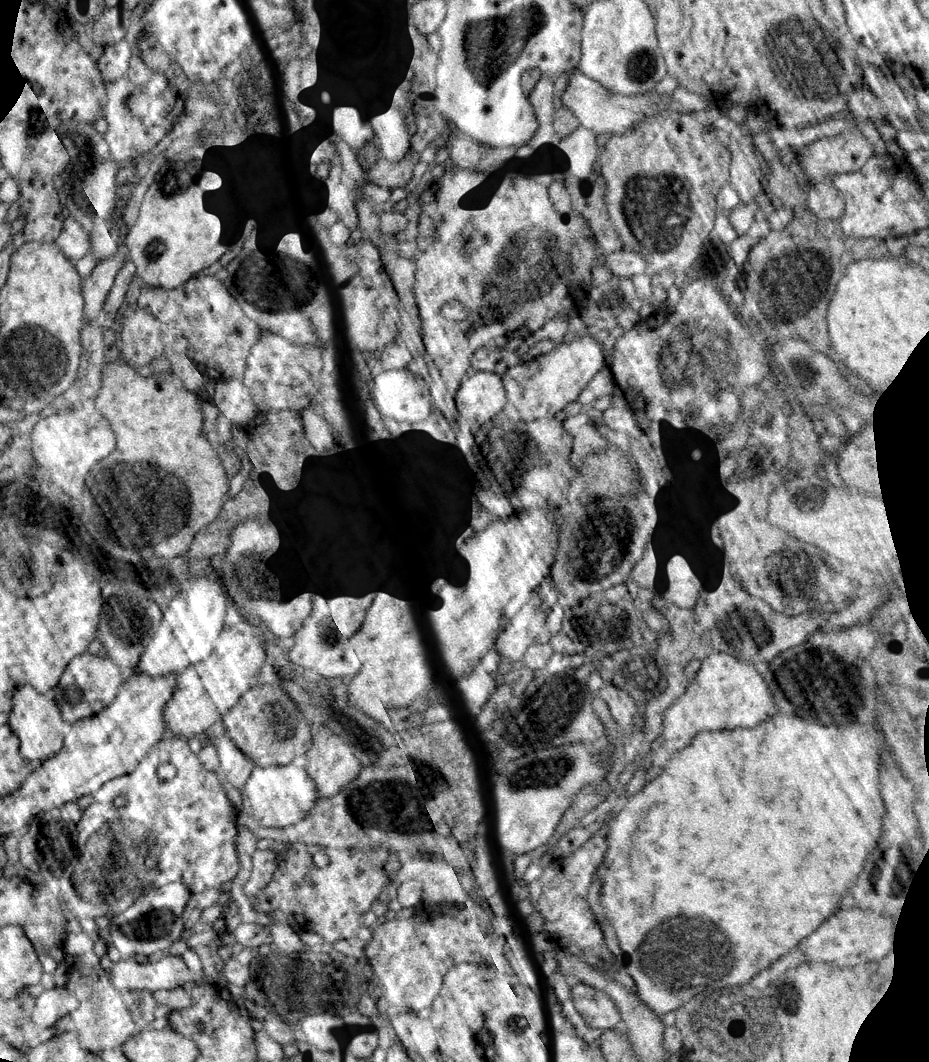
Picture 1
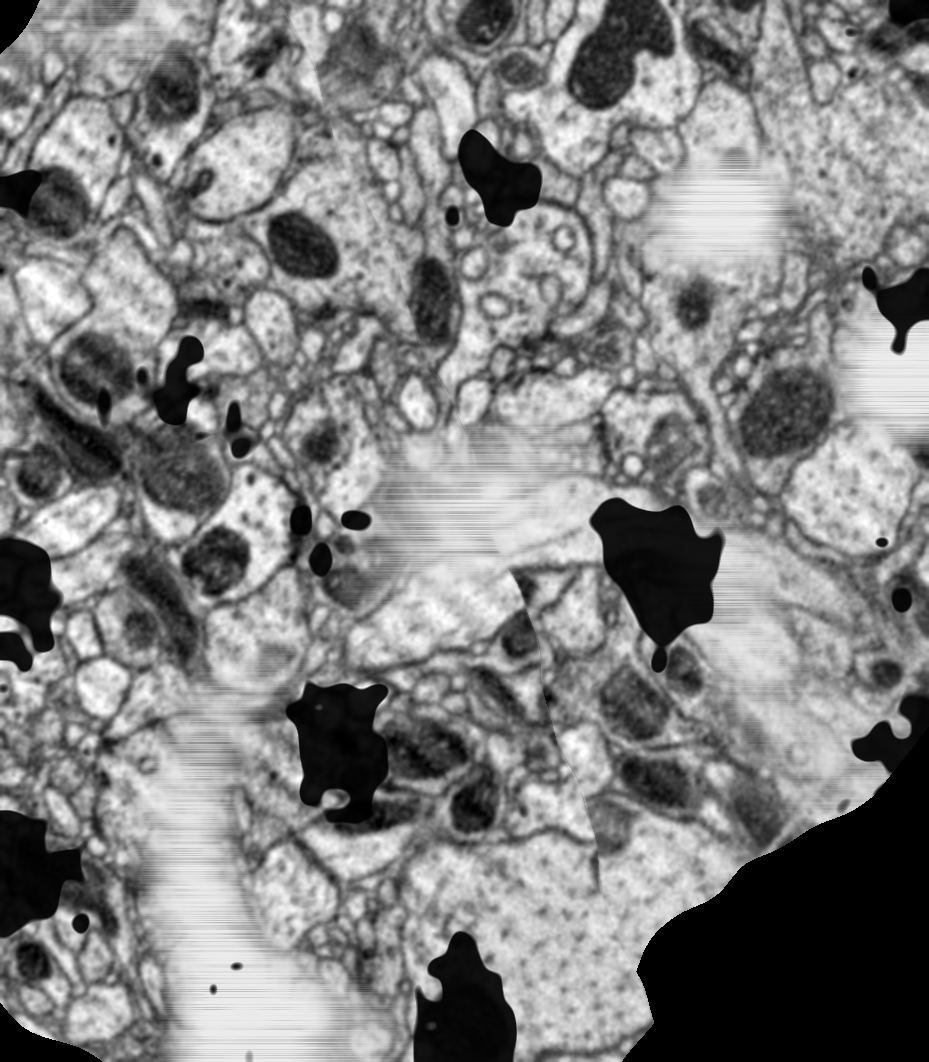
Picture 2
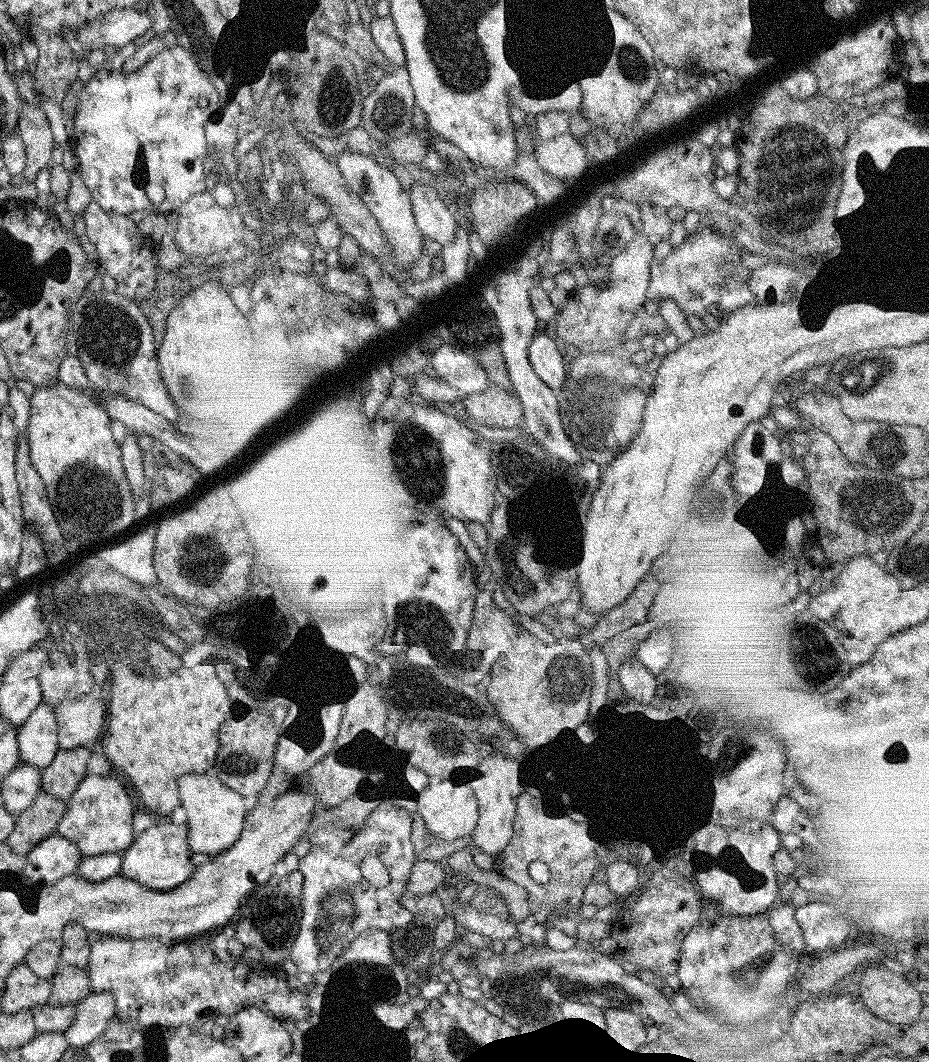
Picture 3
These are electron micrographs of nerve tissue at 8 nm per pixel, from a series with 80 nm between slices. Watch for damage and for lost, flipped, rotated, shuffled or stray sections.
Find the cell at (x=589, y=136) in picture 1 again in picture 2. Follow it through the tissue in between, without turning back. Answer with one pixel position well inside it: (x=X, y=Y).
(x=629, y=200)

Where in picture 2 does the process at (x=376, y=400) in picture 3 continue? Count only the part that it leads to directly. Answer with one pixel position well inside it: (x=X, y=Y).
(x=354, y=354)

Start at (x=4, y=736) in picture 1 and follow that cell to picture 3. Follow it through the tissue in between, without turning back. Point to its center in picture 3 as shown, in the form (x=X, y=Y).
(x=161, y=860)

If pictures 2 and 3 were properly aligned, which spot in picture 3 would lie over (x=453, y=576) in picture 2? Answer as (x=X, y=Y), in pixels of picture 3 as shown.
(x=614, y=494)

